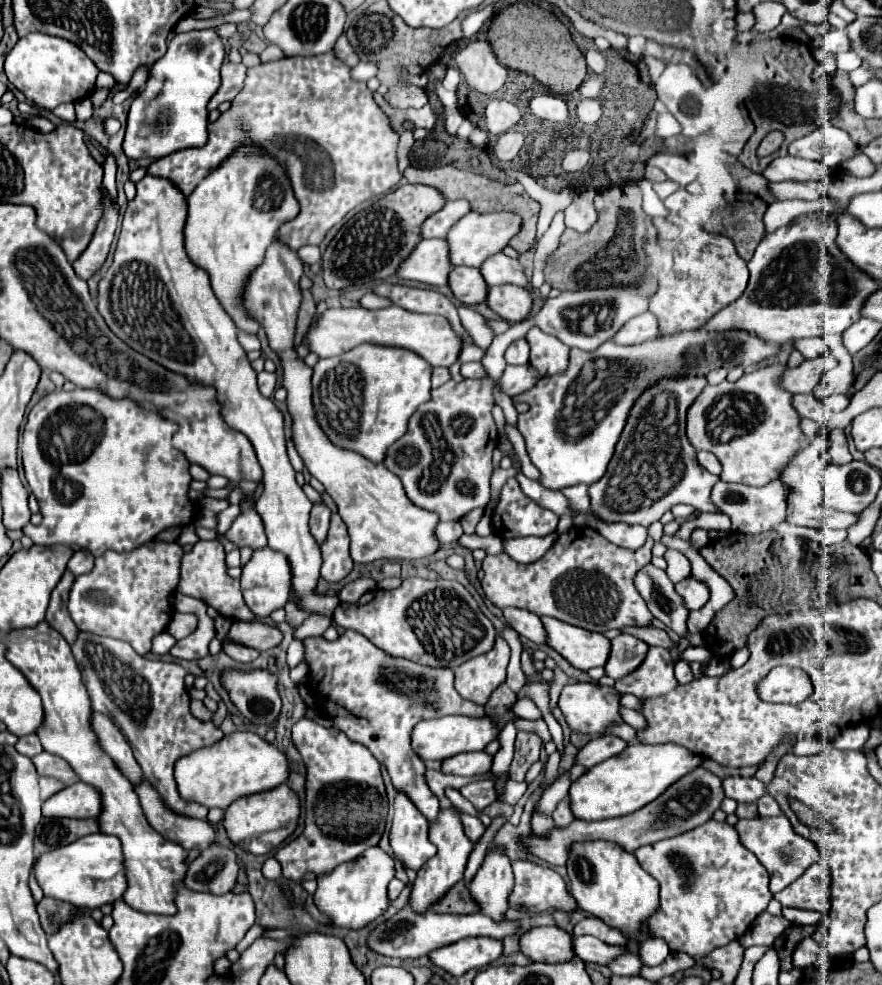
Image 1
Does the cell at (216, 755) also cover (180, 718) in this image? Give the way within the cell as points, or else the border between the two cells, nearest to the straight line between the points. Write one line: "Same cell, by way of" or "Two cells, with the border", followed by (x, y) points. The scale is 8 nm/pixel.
Two cells, with the border (174, 769), (177, 760), (180, 760), (183, 756), (189, 756), (189, 754), (197, 752), (201, 748), (214, 746), (223, 739), (224, 735)

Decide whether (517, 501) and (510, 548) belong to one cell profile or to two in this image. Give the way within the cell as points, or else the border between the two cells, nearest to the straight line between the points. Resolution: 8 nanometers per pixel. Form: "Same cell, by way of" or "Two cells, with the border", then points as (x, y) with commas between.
Two cells, with the border (502, 540), (510, 540), (513, 538), (527, 536), (543, 537), (548, 536), (552, 533), (556, 533)

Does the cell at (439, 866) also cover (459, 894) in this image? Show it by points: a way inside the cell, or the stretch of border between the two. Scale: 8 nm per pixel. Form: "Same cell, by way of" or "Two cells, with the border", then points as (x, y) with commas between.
Two cells, with the border (430, 911), (439, 900), (442, 900), (446, 891), (449, 891), (461, 880), (464, 880)

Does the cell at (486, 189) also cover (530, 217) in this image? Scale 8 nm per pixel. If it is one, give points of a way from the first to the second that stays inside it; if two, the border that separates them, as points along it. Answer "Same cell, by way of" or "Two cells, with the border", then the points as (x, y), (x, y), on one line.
Same cell, by way of (509, 200)

